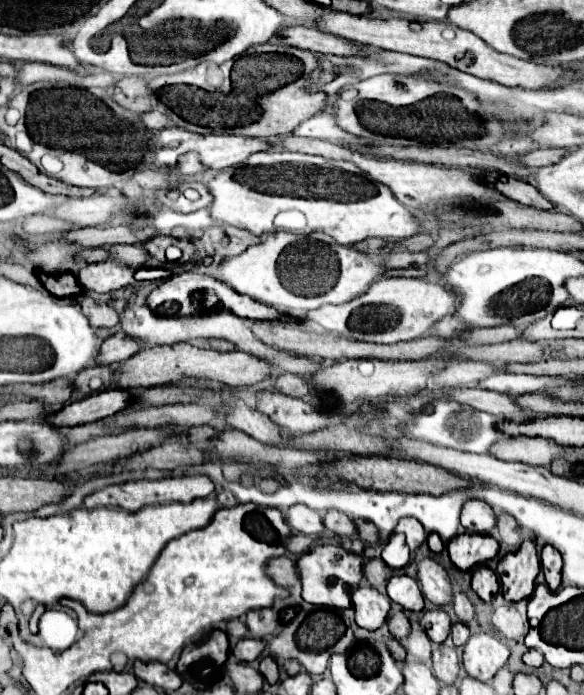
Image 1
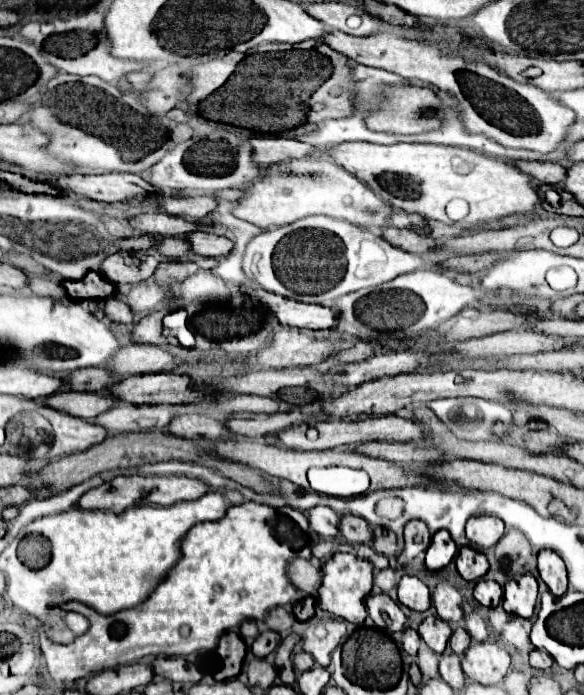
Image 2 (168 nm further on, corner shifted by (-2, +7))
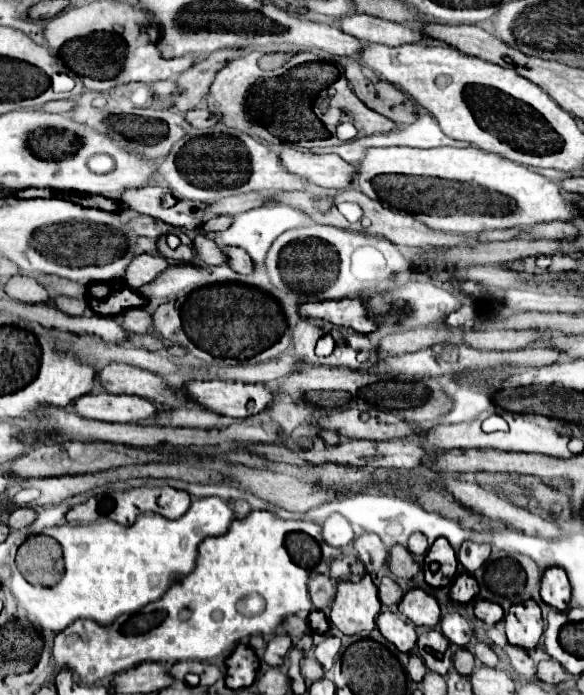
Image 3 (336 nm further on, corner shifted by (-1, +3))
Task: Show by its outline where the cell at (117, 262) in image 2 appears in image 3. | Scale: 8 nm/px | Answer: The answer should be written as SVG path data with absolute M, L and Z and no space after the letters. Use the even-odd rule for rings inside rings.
M139 254L131 260L131 264L125 270L125 282L135 290L147 282L151 282L157 274L161 274L169 262L161 256L151 256L151 254Z

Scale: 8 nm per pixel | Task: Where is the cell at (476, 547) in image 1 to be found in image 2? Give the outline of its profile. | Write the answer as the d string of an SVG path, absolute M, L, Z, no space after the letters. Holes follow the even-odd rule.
M464 546L456 556L456 568L466 582L476 582L488 572L488 560L484 554L476 552L474 548Z

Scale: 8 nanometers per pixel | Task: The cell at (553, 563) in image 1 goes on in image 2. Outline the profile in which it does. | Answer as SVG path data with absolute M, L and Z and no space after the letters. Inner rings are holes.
M542 550L538 554L538 572L554 596L564 596L564 592L568 590L568 576L564 560L556 552Z

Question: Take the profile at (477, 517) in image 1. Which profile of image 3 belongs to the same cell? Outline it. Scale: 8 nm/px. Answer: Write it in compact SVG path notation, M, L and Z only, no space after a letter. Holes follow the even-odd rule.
M463 542L461 550L457 552L459 562L463 564L463 568L473 574L479 566L485 564L485 560L491 554L491 544L477 544L477 542Z

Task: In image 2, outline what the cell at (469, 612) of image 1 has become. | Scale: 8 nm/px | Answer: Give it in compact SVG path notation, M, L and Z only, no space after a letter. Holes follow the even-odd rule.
M476 612L468 614L468 616L464 618L464 622L466 622L468 634L470 634L476 642L486 642L486 640L488 640L488 628L486 628L484 620L482 620Z

